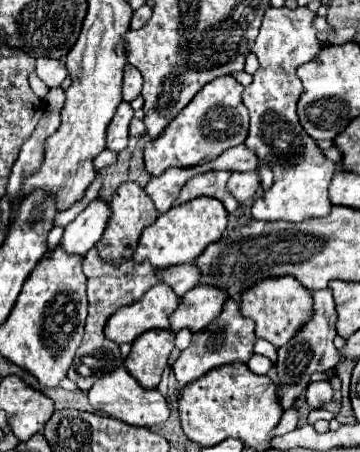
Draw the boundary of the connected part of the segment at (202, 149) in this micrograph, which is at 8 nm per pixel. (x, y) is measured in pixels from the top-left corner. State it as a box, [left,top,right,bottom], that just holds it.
[145,76,249,176]

